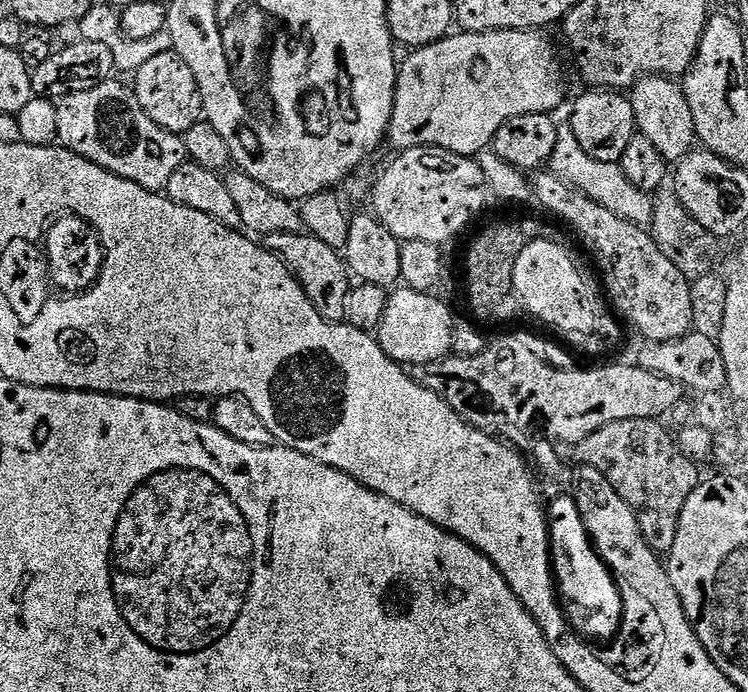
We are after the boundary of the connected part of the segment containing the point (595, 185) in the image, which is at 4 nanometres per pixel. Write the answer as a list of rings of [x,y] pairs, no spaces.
[[[571,126],[558,127],[558,142],[554,146],[550,171],[578,191],[584,192],[594,202],[606,206],[606,210],[635,224],[651,225],[653,197],[649,193],[638,190],[638,186],[634,186],[634,182],[630,182],[630,178],[626,178],[626,174],[620,169],[619,164],[598,162],[598,158],[590,158],[590,154],[586,154],[586,150],[582,150],[582,146],[578,146],[578,138],[574,138],[574,130]]]

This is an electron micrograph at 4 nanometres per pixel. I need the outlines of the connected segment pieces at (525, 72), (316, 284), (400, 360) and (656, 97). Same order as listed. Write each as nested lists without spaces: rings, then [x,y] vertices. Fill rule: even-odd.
[[[515,28],[514,30],[502,30],[501,32],[465,32],[460,36],[449,34],[444,39],[434,42],[425,48],[415,49],[408,57],[404,65],[398,68],[396,73],[396,97],[392,107],[392,121],[388,124],[387,143],[393,144],[396,150],[405,152],[411,148],[441,148],[447,152],[453,152],[459,156],[469,158],[479,157],[491,145],[494,134],[510,118],[518,118],[522,114],[538,114],[539,112],[555,113],[555,108],[564,100],[564,72],[560,69],[560,60],[556,57],[556,48],[544,37],[545,33],[531,28]]]
[[[306,231],[298,233],[270,233],[263,237],[262,247],[275,252],[283,260],[292,276],[302,286],[306,298],[331,324],[342,324],[346,318],[346,296],[354,286],[345,257]],[[349,280],[349,281],[348,281]]]
[[[403,286],[397,287],[395,291],[388,297],[386,314],[382,314],[382,322],[374,333],[384,353],[401,366],[443,360],[452,352],[454,315],[451,310],[439,300],[439,295],[431,292],[419,292]]]
[[[641,76],[630,89],[630,99],[639,135],[650,138],[664,160],[679,162],[693,151],[697,143],[694,114],[690,114],[690,102],[686,102],[683,87],[675,79],[667,76]]]

